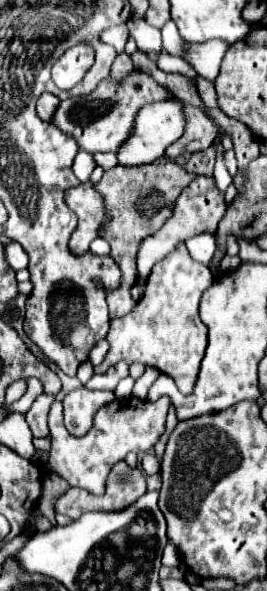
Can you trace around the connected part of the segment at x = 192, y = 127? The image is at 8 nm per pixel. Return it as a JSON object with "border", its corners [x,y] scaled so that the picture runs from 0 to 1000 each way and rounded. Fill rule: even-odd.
{"border":[[[685,173],[685,186],[700,196],[700,217],[670,237],[655,237],[625,250],[633,267],[670,267],[738,254],[768,254],[798,244],[798,210],[760,190],[715,176]]]}

